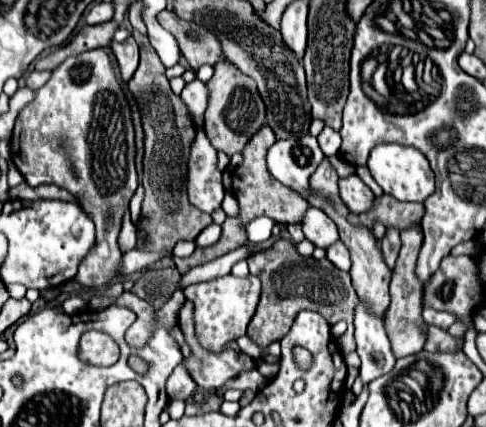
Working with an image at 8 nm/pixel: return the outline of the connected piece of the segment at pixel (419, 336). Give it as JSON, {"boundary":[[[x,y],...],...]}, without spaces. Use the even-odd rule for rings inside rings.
{"boundary":[[[408,228],[404,232],[400,232],[402,236],[402,248],[400,248],[400,256],[396,260],[396,266],[392,270],[392,282],[390,282],[390,296],[392,296],[392,304],[386,312],[384,318],[384,326],[386,326],[386,334],[392,342],[392,350],[396,354],[396,358],[402,358],[406,354],[416,354],[424,348],[426,342],[426,322],[422,320],[422,282],[418,280],[414,268],[416,268],[416,258],[420,252],[420,244],[422,244],[422,230],[420,228]]]}

